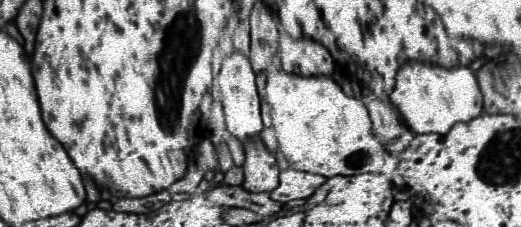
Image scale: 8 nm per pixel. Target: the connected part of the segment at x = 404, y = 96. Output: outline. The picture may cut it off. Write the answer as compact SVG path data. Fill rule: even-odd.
M407 61L395 81L395 89L389 95L393 105L399 109L405 125L413 133L439 133L445 135L459 121L471 121L483 113L483 99L475 79L475 73L469 67L443 69L433 63Z

